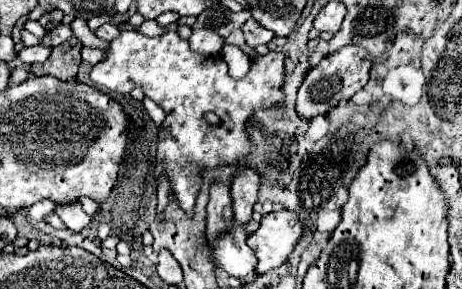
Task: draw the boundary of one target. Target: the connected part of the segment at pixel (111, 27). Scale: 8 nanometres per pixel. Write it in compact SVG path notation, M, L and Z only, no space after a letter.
M104 23L102 27L96 29L96 35L104 41L112 41L114 37L118 37L118 33L120 33L120 27L114 25L114 23Z

